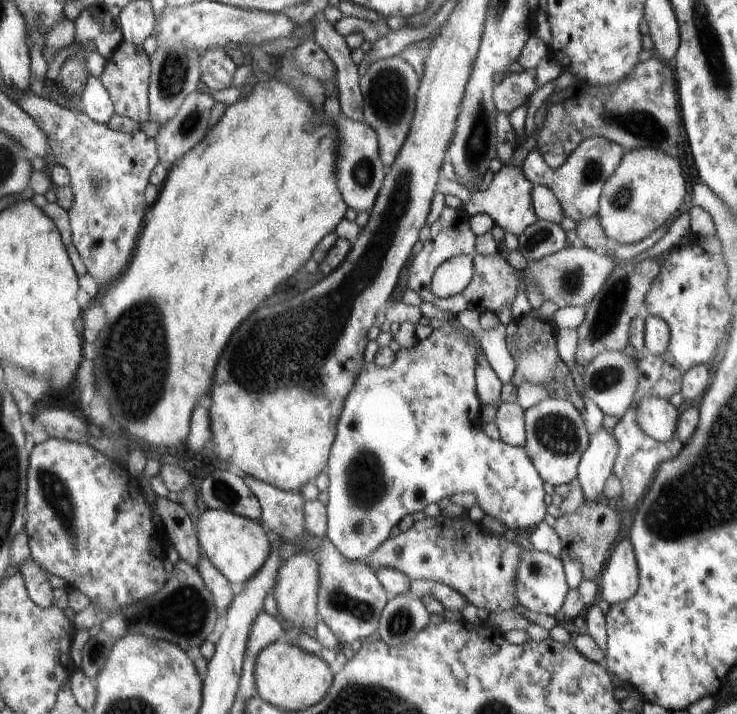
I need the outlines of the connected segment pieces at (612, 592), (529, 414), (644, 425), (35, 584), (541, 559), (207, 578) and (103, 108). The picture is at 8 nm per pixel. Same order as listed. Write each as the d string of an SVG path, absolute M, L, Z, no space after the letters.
M617 540L601 572L600 596L616 605L632 598L639 587L638 563L630 540Z
M548 397L525 410L525 427L526 454L540 478L552 486L574 482L581 456L589 445L581 412L567 400Z
M644 397L635 408L635 421L644 434L665 443L676 438L678 412L669 399Z
M28 557L20 566L20 572L25 580L29 599L41 609L50 608L53 588L48 581L50 575L32 557Z
M521 548L519 567L515 576L515 597L520 609L554 616L563 607L569 589L560 558L536 549L534 552L528 552Z
M201 550L197 569L212 593L217 615L226 616L230 603L236 595L235 586L208 560L208 557Z
M90 76L88 79L82 96L80 110L94 122L103 125L106 125L114 116L113 100L98 77Z

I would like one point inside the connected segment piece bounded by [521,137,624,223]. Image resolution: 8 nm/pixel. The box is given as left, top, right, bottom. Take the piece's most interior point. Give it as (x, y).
(578, 183)

